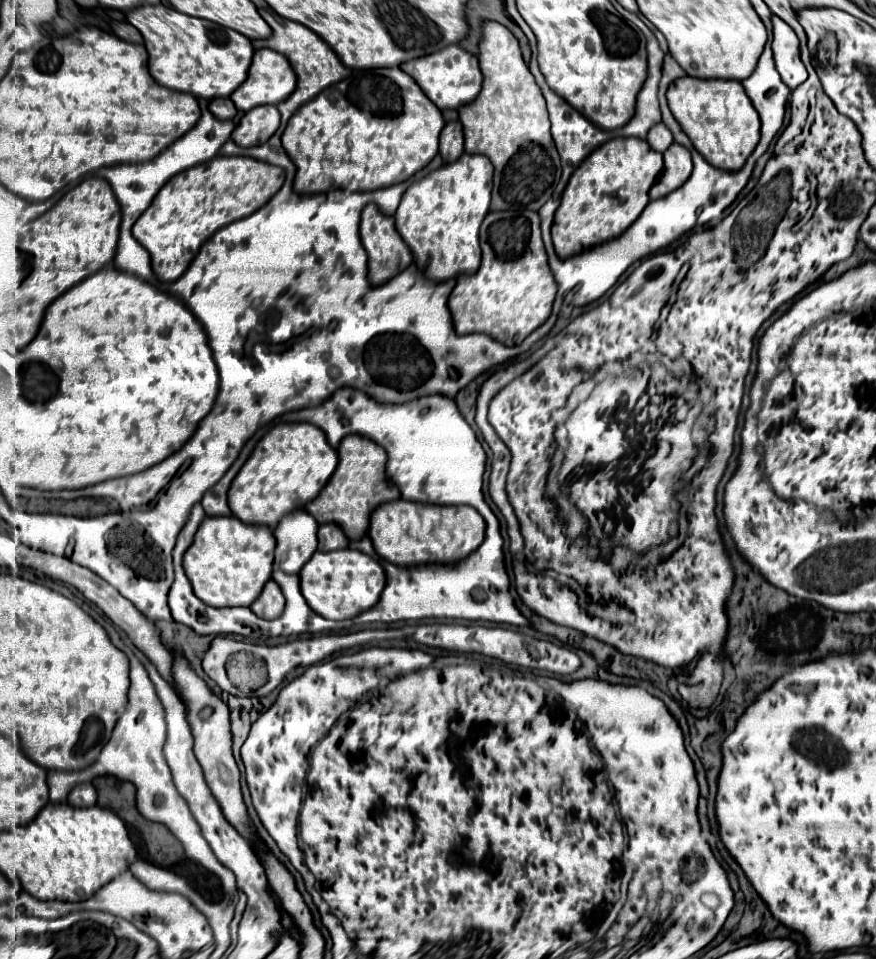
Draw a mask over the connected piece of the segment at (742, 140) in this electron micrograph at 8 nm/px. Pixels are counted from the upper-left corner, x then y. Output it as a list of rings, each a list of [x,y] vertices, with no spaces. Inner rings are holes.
[[[683,77],[669,85],[667,101],[693,147],[713,167],[739,171],[759,143],[759,115],[739,81]]]

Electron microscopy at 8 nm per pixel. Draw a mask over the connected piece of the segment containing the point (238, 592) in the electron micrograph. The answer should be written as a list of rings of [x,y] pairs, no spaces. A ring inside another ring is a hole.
[[[233,515],[231,517],[205,517],[201,527],[195,533],[193,545],[185,553],[183,567],[193,585],[195,595],[205,605],[209,607],[249,607],[259,597],[265,583],[271,579],[273,551],[275,551],[275,535],[269,527],[241,523]]]

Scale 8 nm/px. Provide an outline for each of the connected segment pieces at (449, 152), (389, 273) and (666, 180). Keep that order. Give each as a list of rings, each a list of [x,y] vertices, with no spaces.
[[[459,121],[447,123],[445,129],[441,131],[439,153],[441,153],[443,161],[455,161],[455,157],[459,157],[459,153],[463,153],[463,129],[461,129]]]
[[[367,205],[361,213],[361,241],[369,255],[369,283],[373,287],[387,283],[413,263],[413,255],[405,241],[399,237],[393,217],[383,215],[375,205]]]
[[[673,143],[663,155],[665,155],[665,169],[649,191],[651,199],[661,199],[661,197],[669,195],[671,191],[679,189],[693,171],[691,153],[683,145]]]

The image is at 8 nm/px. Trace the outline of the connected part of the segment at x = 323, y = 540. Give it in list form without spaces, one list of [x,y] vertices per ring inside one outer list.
[[[325,523],[319,527],[319,551],[335,551],[335,549],[345,549],[349,545],[347,535],[339,525],[335,523]]]

